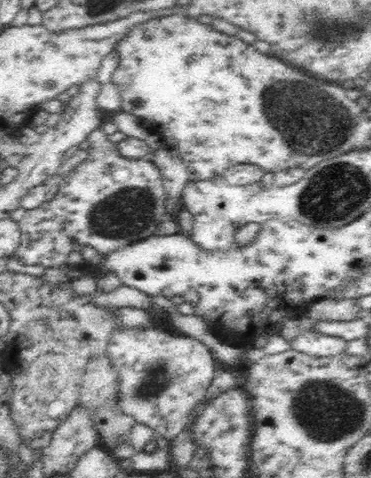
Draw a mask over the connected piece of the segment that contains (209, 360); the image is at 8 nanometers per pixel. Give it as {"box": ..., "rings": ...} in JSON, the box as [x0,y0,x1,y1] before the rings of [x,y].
{"box":[105,327,219,439],"rings":[[[120,327],[108,336],[105,353],[118,375],[118,405],[127,415],[134,417],[142,435],[173,439],[187,429],[191,422],[192,410],[206,398],[207,390],[219,367],[213,352],[198,339],[173,331],[154,328]]]}

